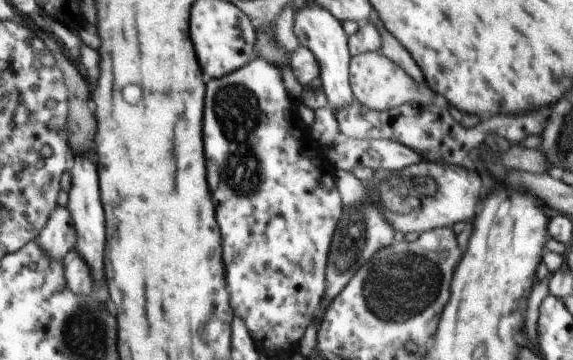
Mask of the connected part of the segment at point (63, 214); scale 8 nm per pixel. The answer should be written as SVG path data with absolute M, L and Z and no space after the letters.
M58 206L53 210L48 224L36 239L40 248L44 250L44 254L52 260L63 259L75 248L76 240L78 240L78 234L72 222L72 214L64 206Z

